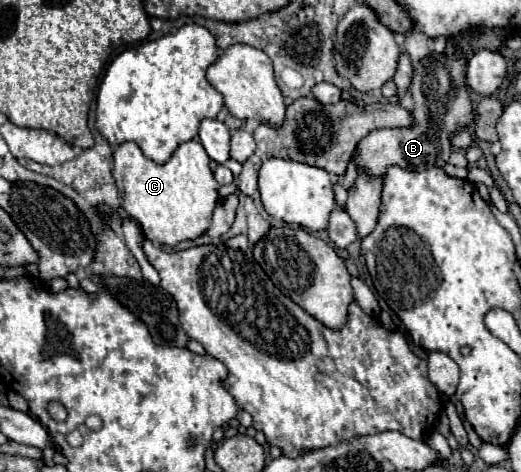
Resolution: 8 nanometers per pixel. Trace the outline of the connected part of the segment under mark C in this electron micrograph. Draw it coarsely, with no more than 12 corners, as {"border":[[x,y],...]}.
{"border":[[199,140],[165,164],[113,152],[121,208],[163,246],[211,224],[219,182]]}

